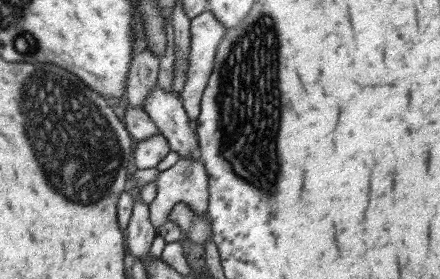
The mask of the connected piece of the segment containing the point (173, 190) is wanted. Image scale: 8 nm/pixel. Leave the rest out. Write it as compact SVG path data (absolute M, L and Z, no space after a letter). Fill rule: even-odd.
M178 157L178 160L168 169L161 171L155 180L156 196L152 199L152 202L148 204L149 208L149 221L155 231L158 231L158 227L163 223L166 223L169 212L176 203L184 203L190 212L196 218L204 219L207 215L208 204L208 179L205 169L198 158L186 159L186 157Z

